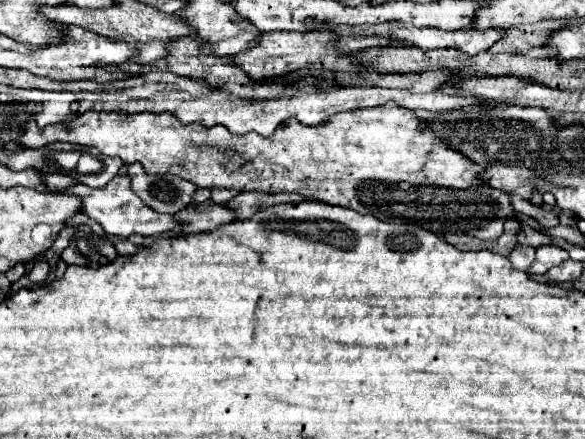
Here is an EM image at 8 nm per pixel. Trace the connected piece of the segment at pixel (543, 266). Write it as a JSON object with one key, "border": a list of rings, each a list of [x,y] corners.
{"border":[[[539,247],[537,249],[537,257],[535,257],[533,265],[527,269],[527,273],[541,275],[541,273],[549,271],[551,267],[563,263],[563,259],[569,259],[569,253],[565,249],[559,249],[559,247]]]}

